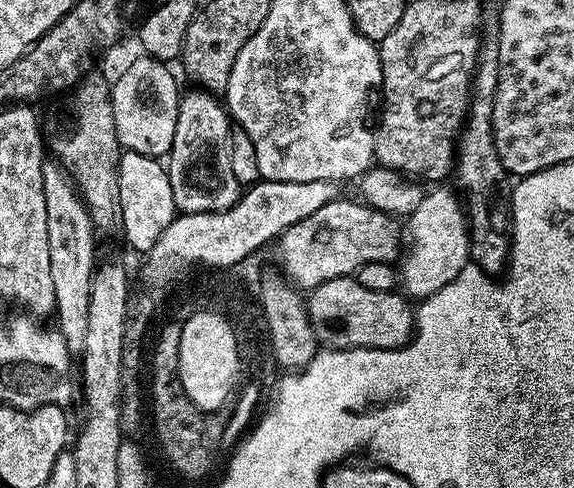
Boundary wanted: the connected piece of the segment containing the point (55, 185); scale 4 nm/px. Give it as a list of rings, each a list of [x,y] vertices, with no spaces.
[[[57,161],[42,163],[44,208],[48,211],[48,257],[52,263],[52,288],[56,288],[56,329],[62,334],[71,355],[81,355],[84,335],[88,332],[88,296],[94,275],[94,238],[96,231],[90,213],[78,195],[74,182]]]

